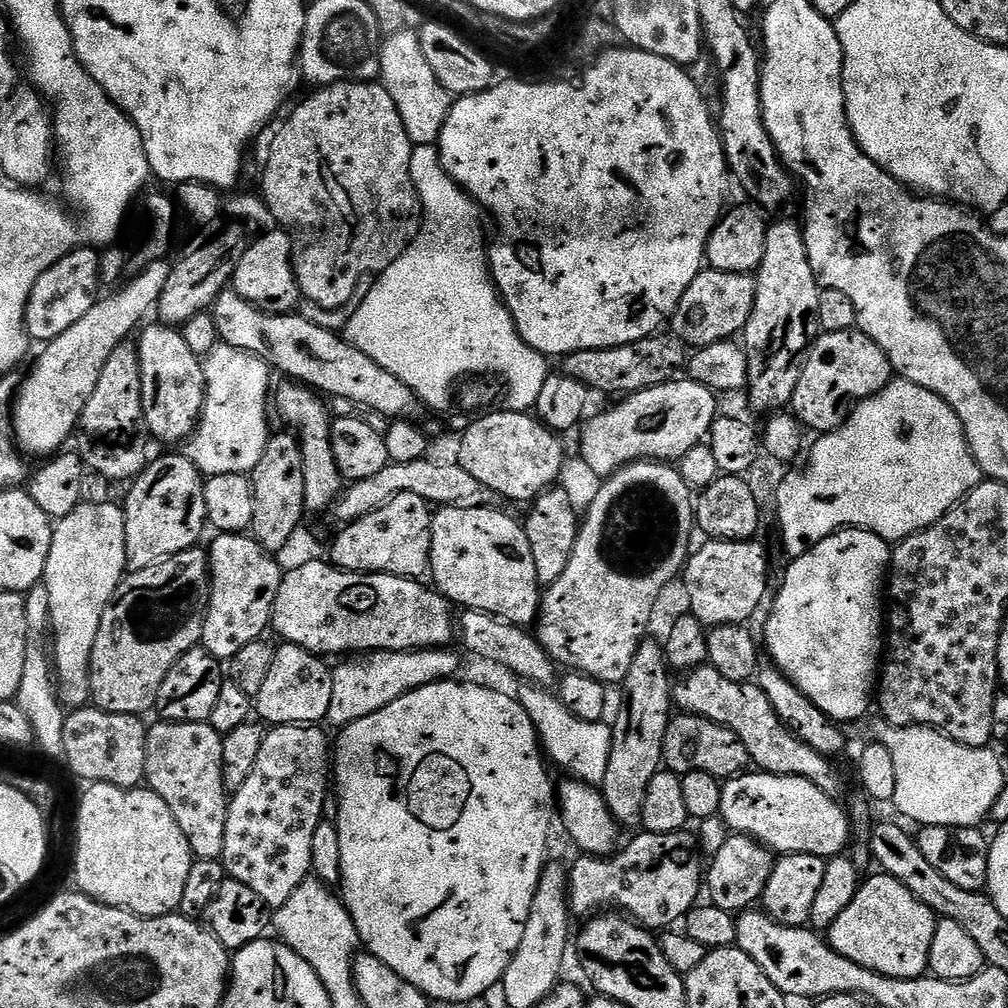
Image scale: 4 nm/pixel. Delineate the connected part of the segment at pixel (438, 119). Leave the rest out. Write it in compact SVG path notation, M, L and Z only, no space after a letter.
M405 28L381 43L380 82L398 106L398 112L402 115L403 125L406 126L407 136L412 144L436 144L454 98L438 82L422 51L420 36L415 29L412 31L412 28Z

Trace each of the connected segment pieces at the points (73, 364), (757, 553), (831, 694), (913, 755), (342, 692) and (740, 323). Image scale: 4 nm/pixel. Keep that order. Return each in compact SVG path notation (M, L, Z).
M163 260L151 263L143 273L131 277L116 294L104 298L101 297L89 313L79 322L74 322L66 334L58 334L58 338L47 341L43 345L44 353L36 360L32 373L19 385L12 410L12 435L15 443L25 453L33 452L39 458L48 458L59 453L65 447L64 444L72 436L72 431L77 431L80 415L84 412L85 404L98 384L98 377L106 364L110 354L131 336L132 330L145 318L146 314L159 305L162 292L166 288L166 281L172 273L171 263Z
M709 539L700 549L688 557L682 573L684 588L688 591L688 604L691 615L696 616L706 626L722 624L743 625L760 608L764 595L768 592L768 552L759 544L759 539L750 540L713 540Z
M845 528L836 532L822 542L818 542L818 546L811 548L808 553L802 554L789 563L789 568L784 572L784 581L780 584L780 593L776 596L776 605L773 606L772 613L764 624L762 644L766 652L768 647L768 652L772 655L769 656L771 663L780 669L782 675L790 678L790 682L794 682L794 686L798 686L798 690L802 690L802 694L806 694L810 702L814 702L814 706L818 706L818 710L822 710L831 720L837 722L860 720L867 714L871 704L873 707L878 677L882 672L882 657L886 652L886 577L890 571L891 562L892 548L889 541L883 540L878 534L867 532L864 528Z
M883 718L877 721L872 728L871 739L886 746L886 750L890 750L890 755L894 757L894 775L898 778L898 786L891 803L906 819L923 827L975 828L991 817L992 807L1006 787L1004 768L1000 765L999 758L992 753L991 747L971 748L951 740L935 728L896 728Z
M447 647L422 648L408 652L381 652L361 655L361 660L353 664L340 664L332 668L332 685L334 694L330 694L330 710L327 723L333 724L336 730L348 724L358 722L358 718L366 718L366 714L374 714L382 710L382 706L390 706L398 698L408 692L418 690L427 684L436 684L439 680L451 680L459 670L461 657L450 652Z
M702 270L690 282L686 294L678 302L670 317L671 335L689 349L705 348L714 342L739 337L754 310L756 277L746 272L713 272Z

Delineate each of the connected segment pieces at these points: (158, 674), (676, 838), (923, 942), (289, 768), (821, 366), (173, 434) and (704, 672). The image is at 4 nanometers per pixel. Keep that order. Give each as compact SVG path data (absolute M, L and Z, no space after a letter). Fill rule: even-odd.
M197 546L186 550L182 554L174 554L169 560L158 562L154 566L146 566L146 570L138 570L125 575L116 597L109 604L108 609L102 614L102 626L98 626L98 638L94 642L92 651L92 669L88 672L88 686L90 689L90 700L95 707L104 712L114 714L126 714L127 716L140 716L147 708L151 709L156 703L156 695L170 670L176 665L187 652L201 643L204 634L204 619L208 616L208 597L212 595L212 577L208 567L208 553L203 547Z
M641 831L636 834L640 836L634 837L615 854L581 855L581 860L571 865L568 874L568 907L571 915L591 918L605 910L619 910L649 930L668 930L679 925L697 907L706 880L705 857L703 860L696 853L700 844L695 834L688 831L670 834Z
M874 875L861 883L854 902L826 929L826 942L842 958L850 958L850 962L858 962L858 966L871 972L899 980L923 977L928 972L930 944L934 942L938 917L893 876Z
M278 724L269 727L264 733L262 750L258 750L258 762L254 762L254 770L250 778L246 778L246 786L242 786L242 790L234 793L228 805L226 846L222 857L224 871L231 879L242 882L242 886L250 886L250 890L254 890L254 894L258 894L258 898L262 898L262 902L266 902L272 910L280 908L282 902L286 902L286 898L290 898L290 894L294 894L294 890L298 890L298 886L302 886L304 879L312 872L314 830L318 830L318 826L325 819L324 803L328 800L328 792L330 796L330 736L328 740L327 734L322 729L323 727L310 724Z
M838 330L837 332L825 332L816 337L816 343L808 351L808 360L802 370L802 378L798 378L798 390L794 390L794 398L790 405L790 411L805 429L813 433L823 434L833 432L844 425L848 413L862 400L868 400L874 394L878 394L894 378L892 363L888 360L878 342L859 330Z
M153 322L141 334L138 351L142 374L142 410L147 435L153 441L179 445L196 431L200 416L204 413L206 378L201 357L190 350L183 331L159 322Z
M711 666L694 668L691 672L681 675L679 679L674 684L675 707L681 713L704 716L710 722L734 730L734 734L738 734L738 738L742 738L742 746L746 746L749 761L759 771L769 772L775 776L801 776L810 782L814 782L814 786L818 786L828 796L839 797L841 795L840 776L832 769L833 761L829 757L818 754L818 750L806 746L806 742L799 740L781 722L778 714L774 714L774 706L770 706L770 698L766 698L766 694L760 689L759 684L755 682L745 682L743 684L730 682L730 678L722 678L722 674L718 674L718 670Z

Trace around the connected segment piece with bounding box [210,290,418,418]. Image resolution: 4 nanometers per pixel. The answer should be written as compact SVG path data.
M231 290L221 291L210 313L223 343L268 361L275 371L277 368L285 372L288 378L325 397L341 396L380 416L396 416L392 418L412 418L418 409L416 393L410 390L410 386L366 358L366 354L349 344L343 335L336 333L335 336L330 329L304 316L264 312Z

